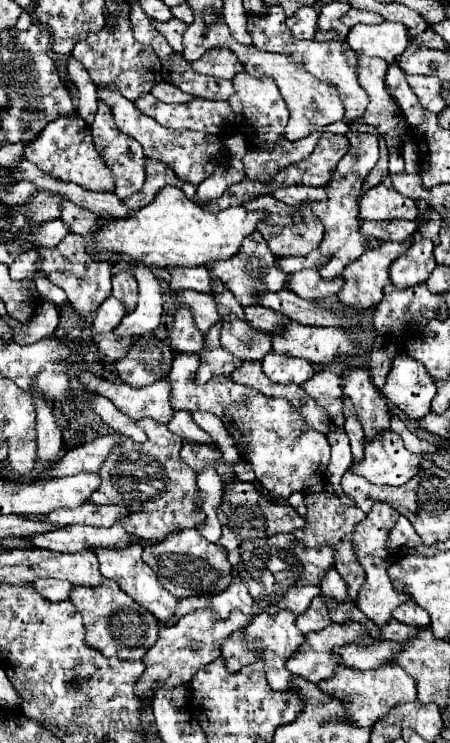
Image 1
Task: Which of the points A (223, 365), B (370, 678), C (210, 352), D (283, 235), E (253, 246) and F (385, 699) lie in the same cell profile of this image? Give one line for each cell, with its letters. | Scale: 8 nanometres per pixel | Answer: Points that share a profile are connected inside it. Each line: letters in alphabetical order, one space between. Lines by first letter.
A C
B F
D
E

